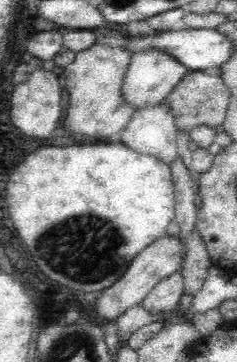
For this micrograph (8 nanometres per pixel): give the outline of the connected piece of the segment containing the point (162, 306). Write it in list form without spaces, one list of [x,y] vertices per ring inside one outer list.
[[[177,271],[160,280],[144,298],[141,306],[151,314],[170,312],[177,308],[183,293],[185,293],[183,275]]]

